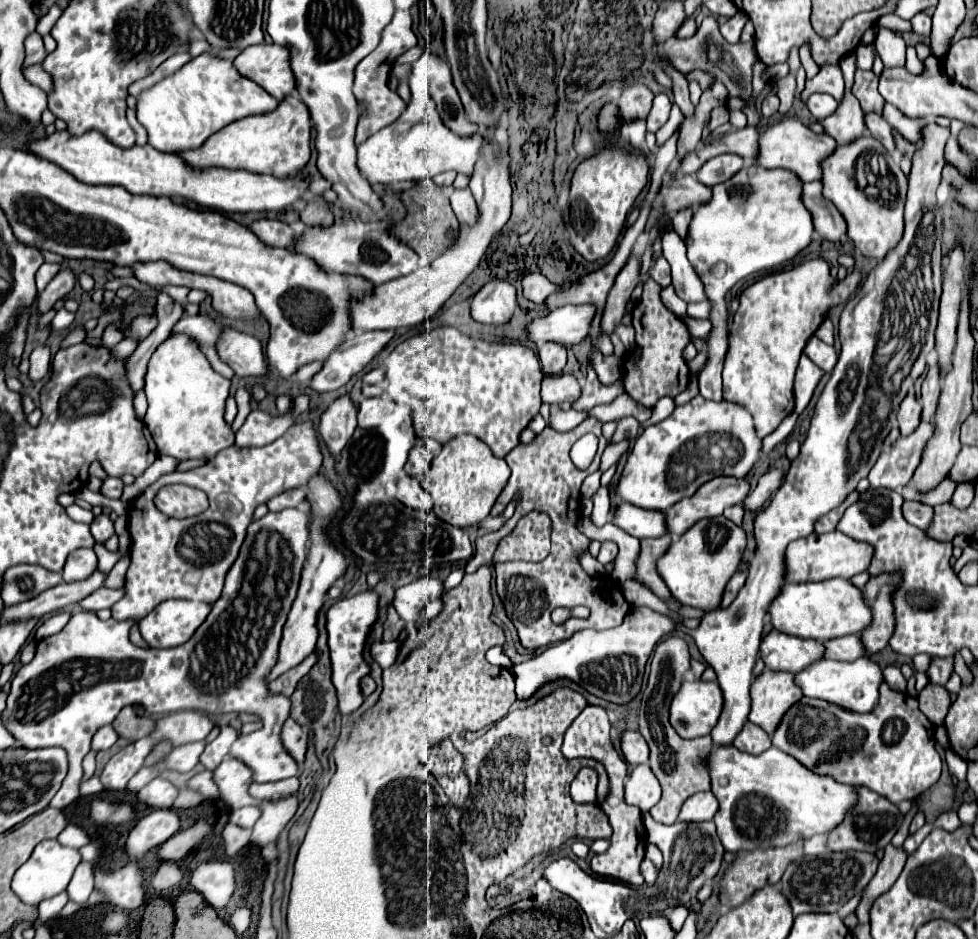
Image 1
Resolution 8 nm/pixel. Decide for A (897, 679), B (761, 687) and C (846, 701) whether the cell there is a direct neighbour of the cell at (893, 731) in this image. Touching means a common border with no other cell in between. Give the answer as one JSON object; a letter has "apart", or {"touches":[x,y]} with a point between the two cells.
{"A":{"touches":[893,688]},"B":{"touches":[784,715]},"C":{"touches":[847,708]}}

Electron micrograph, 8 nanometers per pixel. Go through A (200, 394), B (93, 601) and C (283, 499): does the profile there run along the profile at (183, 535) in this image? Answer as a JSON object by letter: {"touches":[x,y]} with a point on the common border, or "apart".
{"A":{"touches":[220,450]},"B":{"touches":[119,598]},"C":{"touches":[284,491]}}

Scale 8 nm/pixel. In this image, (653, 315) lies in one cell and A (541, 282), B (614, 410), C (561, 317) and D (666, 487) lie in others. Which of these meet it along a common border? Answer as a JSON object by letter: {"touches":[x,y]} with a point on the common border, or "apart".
{"A":"apart","B":{"touches":[637,400]},"C":"apart","D":{"touches":[689,400]}}

